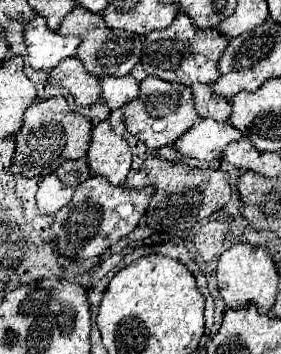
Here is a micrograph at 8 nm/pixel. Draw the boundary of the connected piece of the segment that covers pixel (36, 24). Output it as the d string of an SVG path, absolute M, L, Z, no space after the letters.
M35 16L23 30L27 44L27 60L33 70L51 70L61 60L75 56L79 40L75 36L57 36L57 32L45 28L45 20Z

